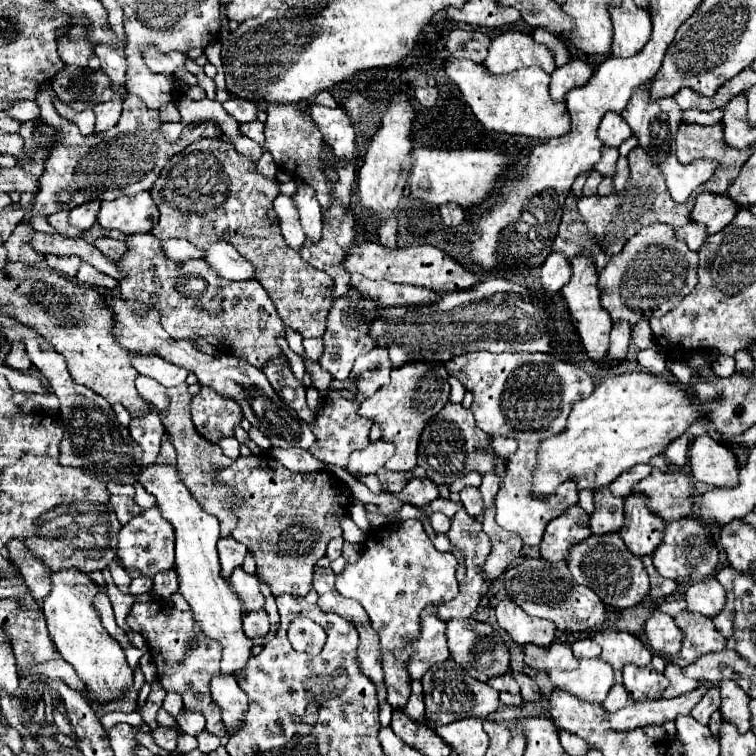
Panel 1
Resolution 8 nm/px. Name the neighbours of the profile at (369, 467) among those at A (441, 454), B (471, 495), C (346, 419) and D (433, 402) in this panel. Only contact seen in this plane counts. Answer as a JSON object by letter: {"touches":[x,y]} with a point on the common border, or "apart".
{"A":"apart","B":"apart","C":{"touches":[355,450]},"D":{"touches":[392,452]}}

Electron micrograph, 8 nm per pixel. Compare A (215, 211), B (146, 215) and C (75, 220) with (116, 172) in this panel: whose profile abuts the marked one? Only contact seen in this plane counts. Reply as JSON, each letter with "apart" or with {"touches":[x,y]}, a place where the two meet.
{"A":{"touches":[178,152]},"B":{"touches":[125,195]},"C":{"touches":[85,202]}}

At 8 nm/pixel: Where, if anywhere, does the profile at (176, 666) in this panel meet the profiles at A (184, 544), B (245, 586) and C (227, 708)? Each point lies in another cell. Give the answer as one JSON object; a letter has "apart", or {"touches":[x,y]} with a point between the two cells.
{"A":{"touches":[208,636]},"B":"apart","C":{"touches":[214,702]}}

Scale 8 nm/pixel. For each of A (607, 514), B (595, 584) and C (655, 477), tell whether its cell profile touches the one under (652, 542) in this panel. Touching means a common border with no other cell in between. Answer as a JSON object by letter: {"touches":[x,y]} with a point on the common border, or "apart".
{"A":{"touches":[623,515]},"B":{"touches":[627,546]},"C":{"touches":[649,505]}}

